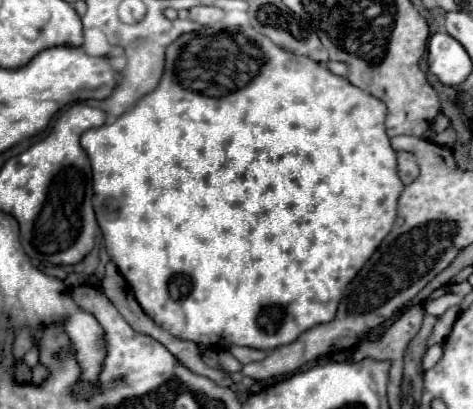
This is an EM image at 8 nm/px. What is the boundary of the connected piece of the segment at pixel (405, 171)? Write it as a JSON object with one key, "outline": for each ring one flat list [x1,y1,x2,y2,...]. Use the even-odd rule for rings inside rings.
{"outline":[[397,153,397,163,399,163,399,177,405,185,409,185,411,181,417,179,419,175,419,167,411,165,411,153]]}

